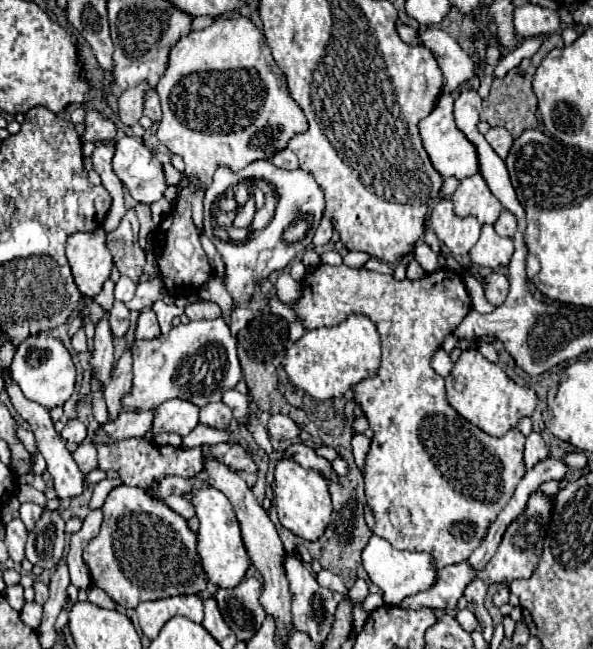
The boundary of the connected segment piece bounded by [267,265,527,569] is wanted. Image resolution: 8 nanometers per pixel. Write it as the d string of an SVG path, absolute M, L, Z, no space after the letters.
M319 265L315 269L311 269L303 283L301 283L301 297L293 303L281 303L279 297L269 297L267 299L267 307L273 315L279 315L279 317L285 317L289 323L293 321L301 321L306 330L316 329L320 327L332 327L336 326L341 321L345 321L347 315L365 315L369 317L377 331L379 331L379 337L381 337L381 347L383 347L383 359L381 359L381 367L377 371L377 375L373 379L365 379L361 381L359 385L353 387L353 393L355 393L355 399L359 401L361 409L365 411L365 417L369 419L369 427L373 429L373 439L371 439L371 449L365 457L365 469L363 469L363 477L365 477L365 497L367 497L367 505L371 507L373 511L373 517L375 517L375 525L373 525L373 535L377 537L383 537L387 539L395 549L409 549L409 551L427 551L433 555L435 563L439 569L447 567L447 565L455 565L455 563L461 563L461 561L467 561L467 557L471 555L471 551L483 541L489 525L495 521L497 513L501 513L501 509L505 509L505 505L509 503L509 497L513 497L515 493L515 487L517 483L521 481L521 477L527 473L525 465L523 465L523 445L525 445L525 437L517 431L517 429L511 429L507 435L503 437L491 437L487 433L483 433L479 427L471 425L469 421L465 421L449 403L447 403L447 397L445 397L445 381L431 369L431 357L435 355L435 351L439 351L439 347L443 345L445 337L451 335L457 325L467 317L467 313L471 311L471 297L469 297L469 291L463 283L463 277L453 271L453 269L437 269L421 279L403 279L403 281L397 281L393 275L381 275L381 273L369 273L369 269L361 267L361 269L353 269L353 267L347 267L347 265L339 265L339 267L333 267L333 265Z

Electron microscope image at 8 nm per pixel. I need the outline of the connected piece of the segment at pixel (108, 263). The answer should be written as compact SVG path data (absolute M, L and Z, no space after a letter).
M105 231L73 233L67 239L67 259L79 291L85 297L95 297L105 279L109 279L113 267L111 253L105 247Z

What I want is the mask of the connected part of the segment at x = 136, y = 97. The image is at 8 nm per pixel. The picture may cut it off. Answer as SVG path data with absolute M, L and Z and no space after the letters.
M145 81L133 89L127 89L119 97L119 119L123 125L133 127L141 115L143 115L143 103L145 103L145 93L151 89L151 85L145 85Z

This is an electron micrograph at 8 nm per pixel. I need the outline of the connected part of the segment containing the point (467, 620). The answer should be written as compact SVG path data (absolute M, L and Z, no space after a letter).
M459 609L457 611L457 621L459 621L459 625L467 631L467 633L471 633L471 631L475 631L477 629L477 619L475 619L475 615L469 611L469 609Z

